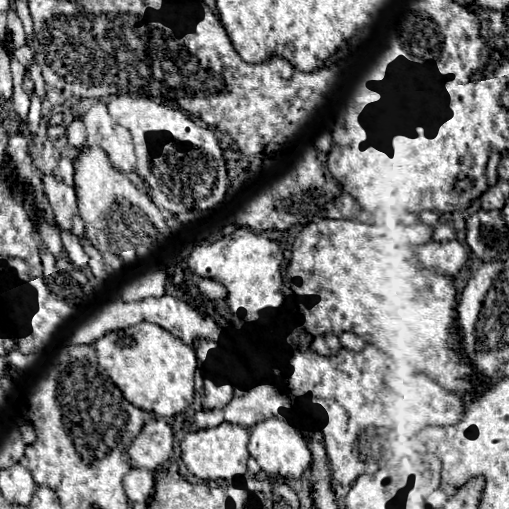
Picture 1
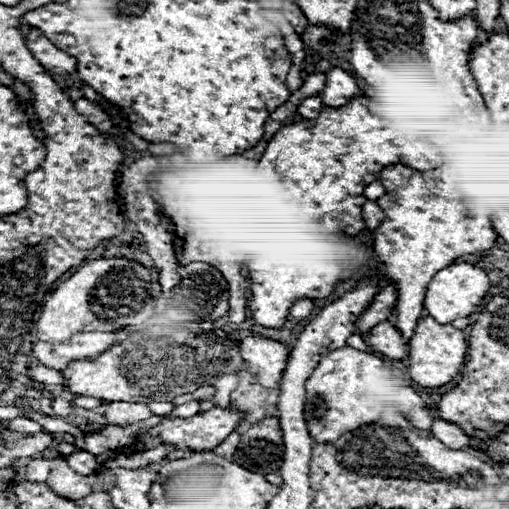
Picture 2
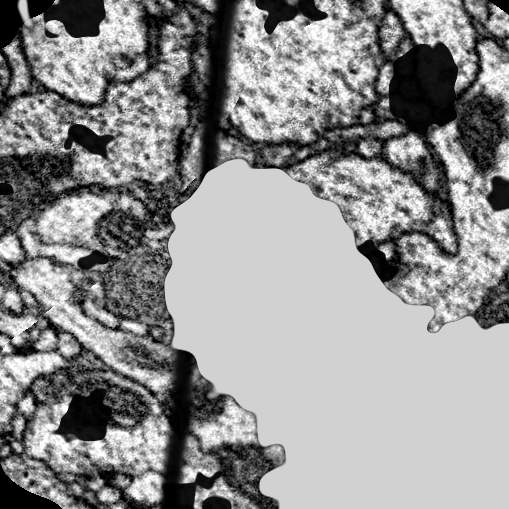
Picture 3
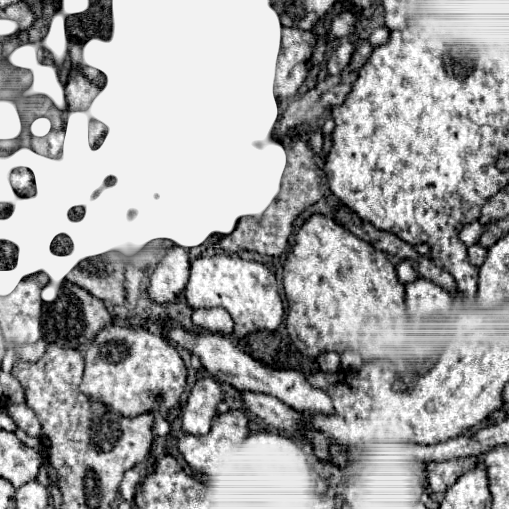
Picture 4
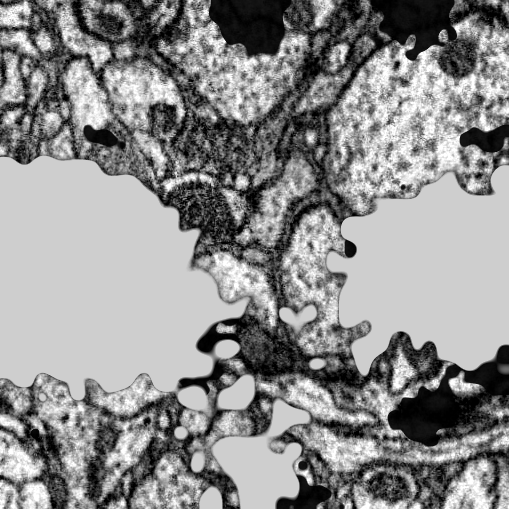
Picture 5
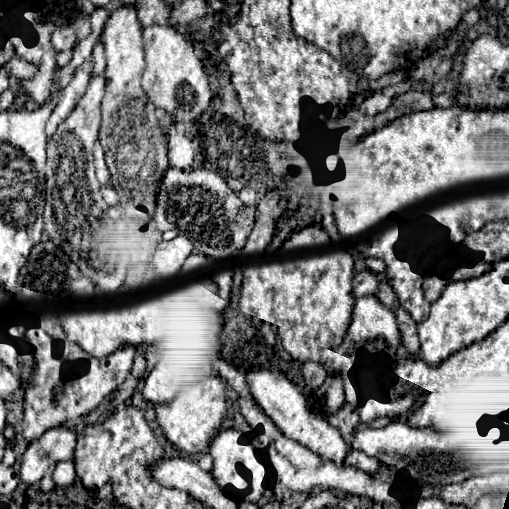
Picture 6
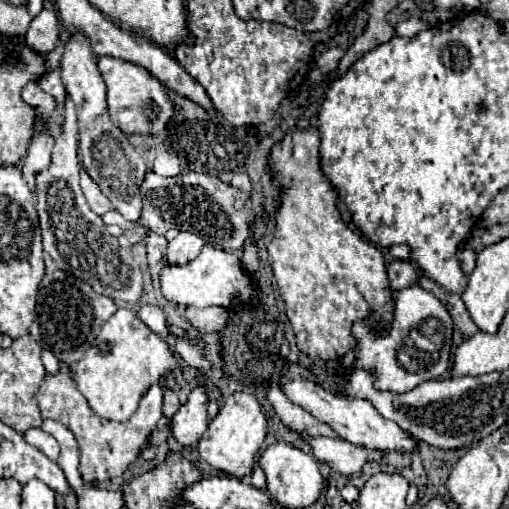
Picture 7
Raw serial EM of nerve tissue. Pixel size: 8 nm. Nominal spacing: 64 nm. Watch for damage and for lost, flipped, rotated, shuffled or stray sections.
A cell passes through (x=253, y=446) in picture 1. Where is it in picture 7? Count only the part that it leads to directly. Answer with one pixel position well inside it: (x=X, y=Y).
(x=294, y=481)

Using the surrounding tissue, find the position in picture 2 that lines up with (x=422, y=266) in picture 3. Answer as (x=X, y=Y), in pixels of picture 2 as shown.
(x=416, y=184)

